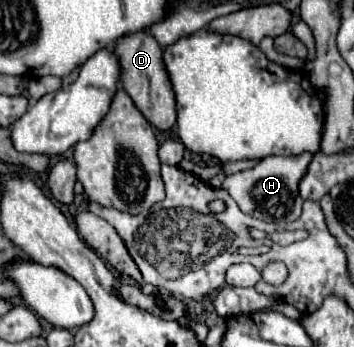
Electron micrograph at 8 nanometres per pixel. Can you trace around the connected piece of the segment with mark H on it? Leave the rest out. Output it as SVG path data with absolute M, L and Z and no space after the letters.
M301 153L295 157L265 157L253 169L233 173L223 179L223 189L233 197L239 209L255 219L285 225L295 221L301 215L303 199L299 195L299 179L305 175L305 169L311 161L311 153Z

